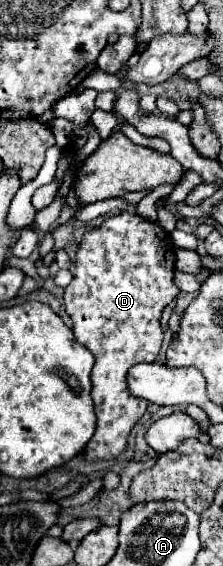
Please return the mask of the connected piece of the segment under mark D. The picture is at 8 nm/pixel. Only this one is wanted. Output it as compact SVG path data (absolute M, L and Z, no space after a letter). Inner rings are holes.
M121 211L119 215L109 217L101 227L85 233L83 241L79 243L75 277L65 287L65 309L73 319L75 339L95 355L95 365L91 371L91 399L97 415L97 429L81 451L87 463L117 459L121 453L125 453L129 431L147 411L147 401L131 395L125 375L133 365L151 363L159 355L163 343L163 329L159 325L161 311L179 295L179 289L173 283L173 251L175 247L171 243L171 237L163 227L143 219L139 213L129 211Z

